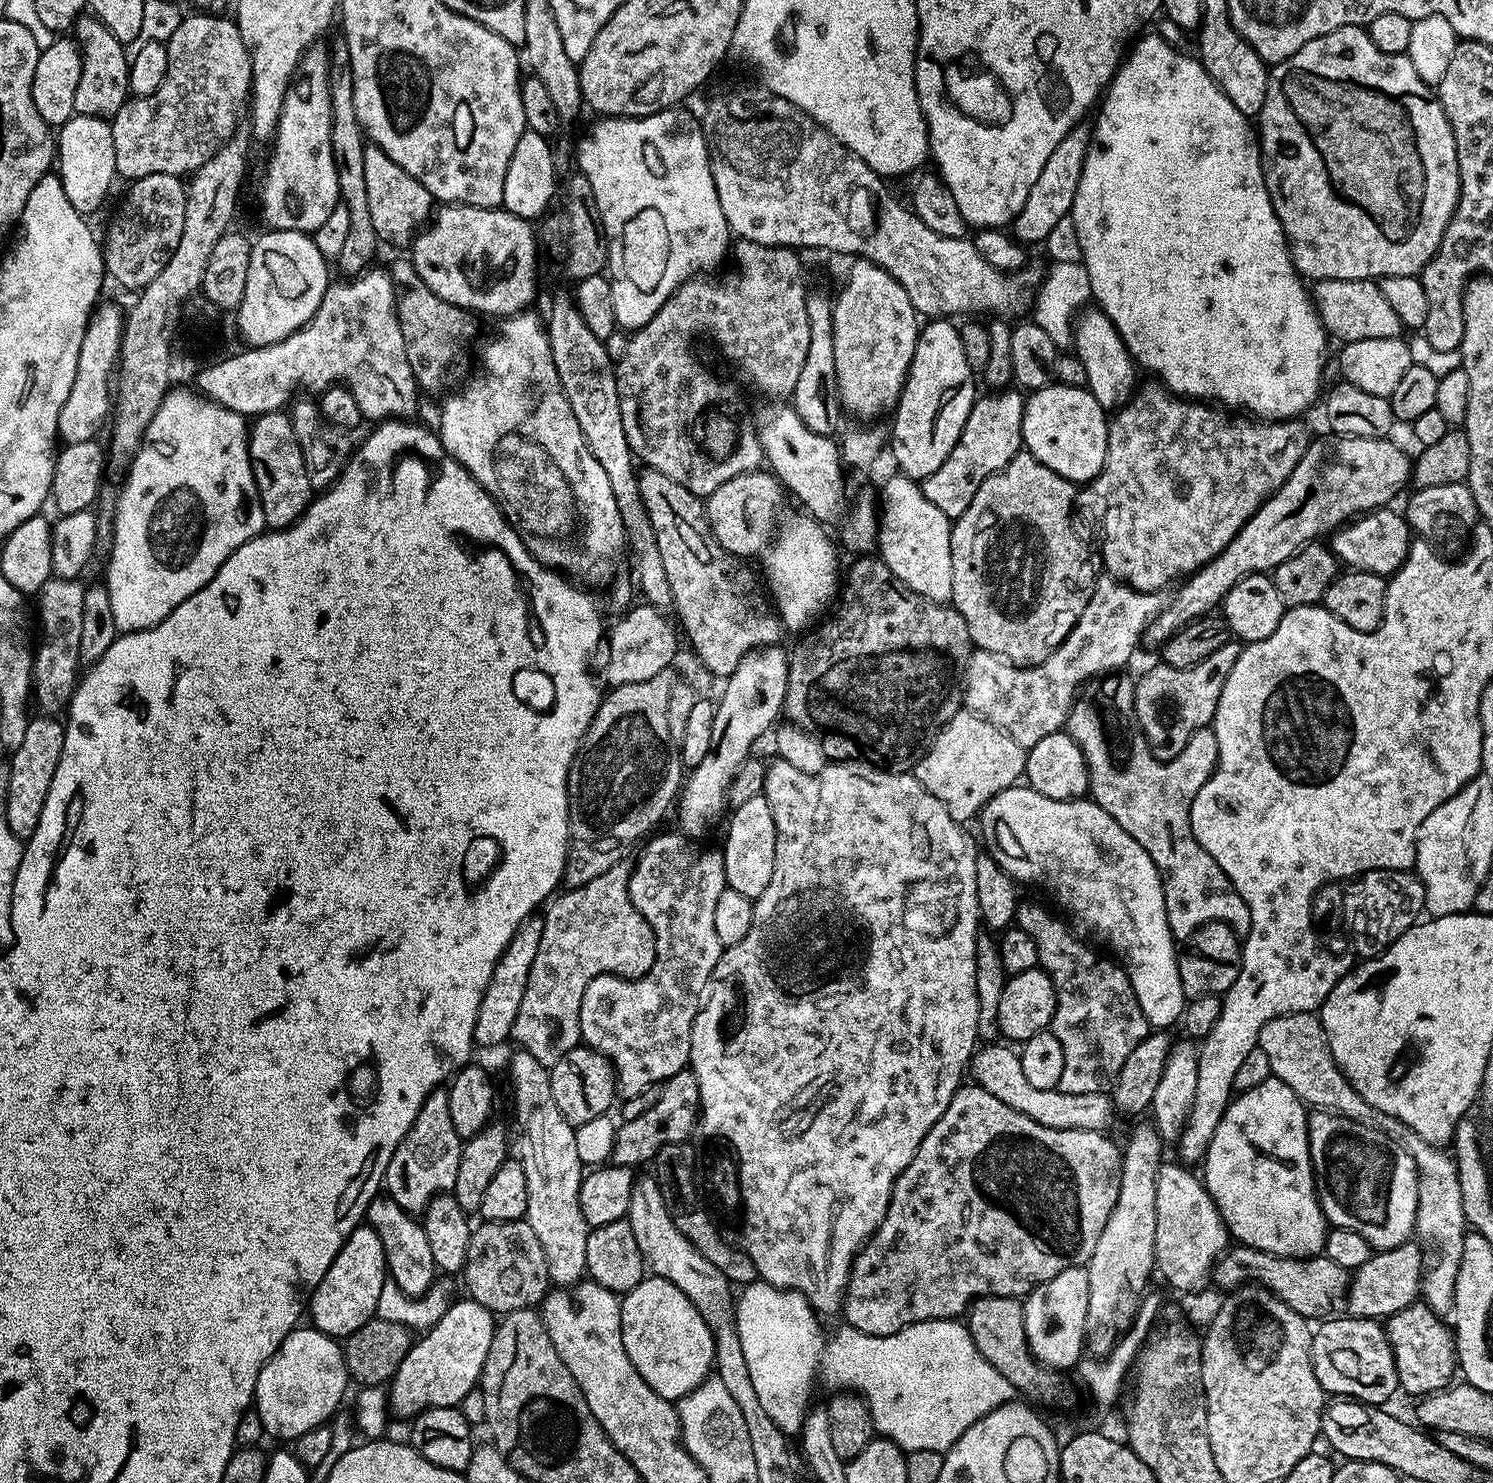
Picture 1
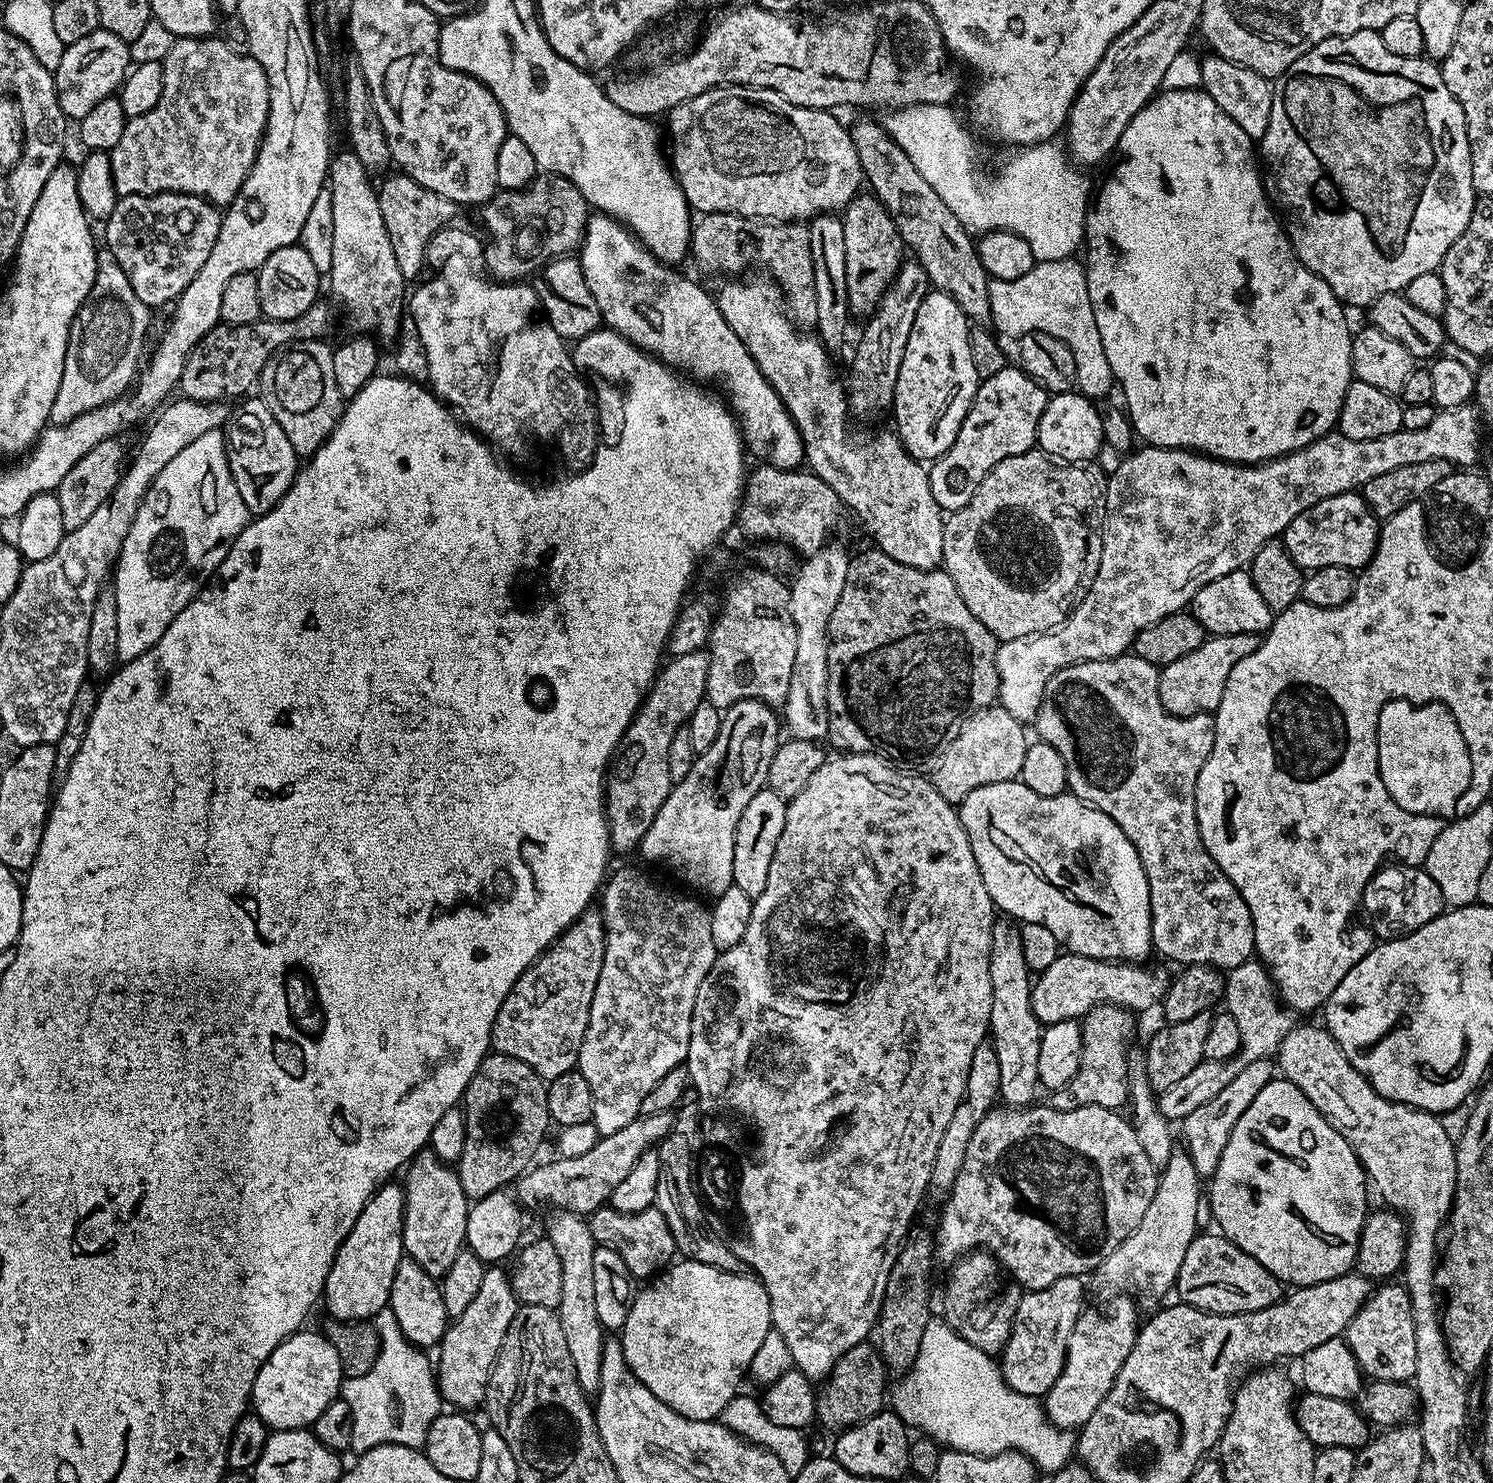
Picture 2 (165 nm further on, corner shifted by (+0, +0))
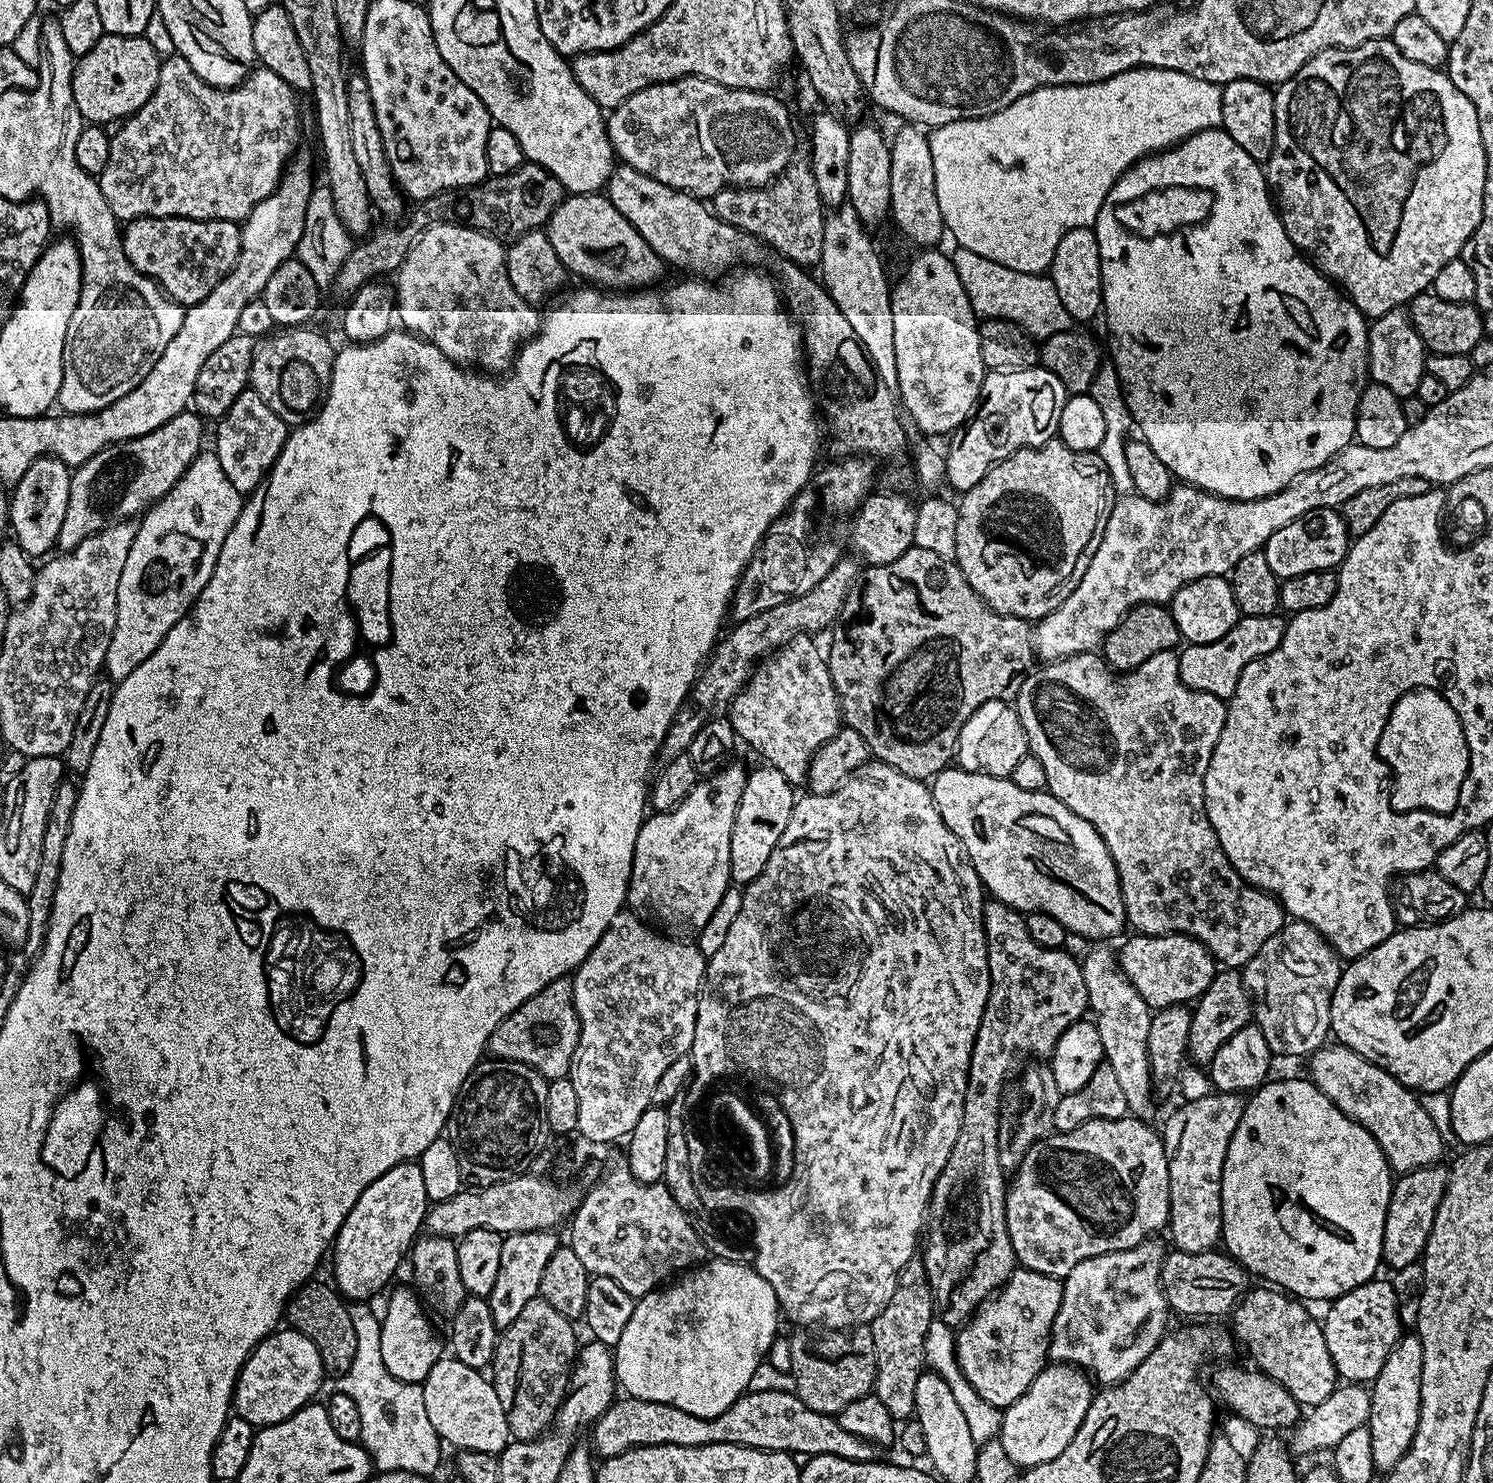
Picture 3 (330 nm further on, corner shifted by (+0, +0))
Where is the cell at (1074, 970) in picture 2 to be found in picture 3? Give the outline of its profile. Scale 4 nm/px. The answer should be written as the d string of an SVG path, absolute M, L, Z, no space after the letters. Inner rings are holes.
M1132 934L1132 937L1118 948L1118 963L1126 979L1142 994L1148 1007L1169 1008L1175 1004L1191 1005L1206 994L1210 982L1214 982L1218 971L1216 959L1198 942L1189 936L1162 934L1145 936Z

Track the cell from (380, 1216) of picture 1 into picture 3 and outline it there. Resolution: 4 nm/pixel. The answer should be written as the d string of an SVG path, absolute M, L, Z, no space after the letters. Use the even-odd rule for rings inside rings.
M411 1287L395 1288L389 1291L391 1294L386 1312L383 1312L381 1319L382 1360L394 1378L406 1383L422 1384L430 1368L443 1357L442 1340L428 1320L419 1295Z

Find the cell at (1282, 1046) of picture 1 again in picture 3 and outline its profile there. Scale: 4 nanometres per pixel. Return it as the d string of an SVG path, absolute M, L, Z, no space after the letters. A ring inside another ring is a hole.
M1339 1042L1325 1043L1323 1048L1312 1053L1307 1064L1309 1072L1307 1075L1312 1083L1318 1086L1318 1090L1322 1094L1326 1094L1326 1098L1330 1098L1330 1102L1334 1102L1334 1106L1338 1106L1338 1110L1342 1110L1342 1114L1346 1114L1369 1132L1378 1142L1393 1173L1413 1172L1416 1168L1425 1168L1431 1164L1441 1163L1440 1155L1446 1151L1446 1145L1437 1127L1434 1126L1433 1119L1423 1109L1420 1096L1413 1089L1403 1088L1386 1070L1382 1070L1374 1062L1362 1058L1362 1054L1350 1050Z

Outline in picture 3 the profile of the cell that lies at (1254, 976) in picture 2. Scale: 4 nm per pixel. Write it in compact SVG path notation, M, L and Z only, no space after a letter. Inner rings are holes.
M1294 919L1283 924L1278 934L1270 934L1262 950L1244 964L1244 988L1252 1001L1253 1013L1257 1017L1272 1016L1270 1043L1277 1057L1308 1058L1324 1047L1330 1036L1330 1006L1341 971L1342 961L1326 938L1314 926Z

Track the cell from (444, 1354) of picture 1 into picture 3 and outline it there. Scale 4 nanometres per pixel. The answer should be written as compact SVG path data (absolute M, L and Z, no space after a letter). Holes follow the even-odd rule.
M552 1230L542 1232L513 1232L504 1236L502 1246L502 1266L498 1270L498 1279L494 1282L494 1290L486 1297L490 1310L494 1314L497 1329L503 1330L522 1314L526 1302L537 1299L540 1294L542 1274L546 1270L546 1262L558 1247L557 1233Z

